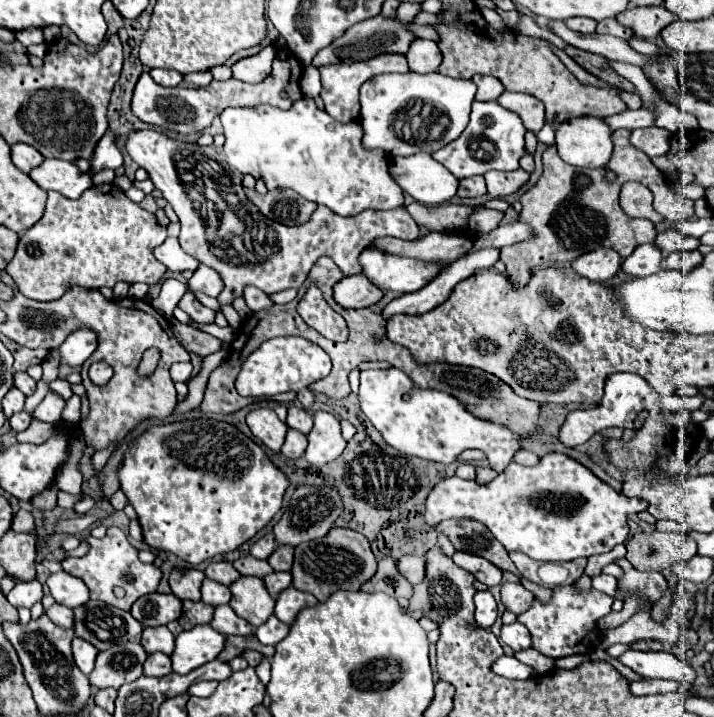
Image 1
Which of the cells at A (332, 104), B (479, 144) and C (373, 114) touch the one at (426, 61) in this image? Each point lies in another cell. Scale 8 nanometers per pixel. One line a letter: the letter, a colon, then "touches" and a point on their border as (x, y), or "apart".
A: touches (407, 62)
B: apart
C: touches (422, 73)

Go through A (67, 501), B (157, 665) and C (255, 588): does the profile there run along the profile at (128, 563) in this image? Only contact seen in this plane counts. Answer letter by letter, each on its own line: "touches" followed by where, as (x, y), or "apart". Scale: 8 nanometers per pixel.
A: apart
B: apart
C: apart

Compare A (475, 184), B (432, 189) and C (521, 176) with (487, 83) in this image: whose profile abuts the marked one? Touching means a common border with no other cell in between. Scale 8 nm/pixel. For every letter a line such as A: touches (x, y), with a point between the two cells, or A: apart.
A: apart
B: apart
C: apart

